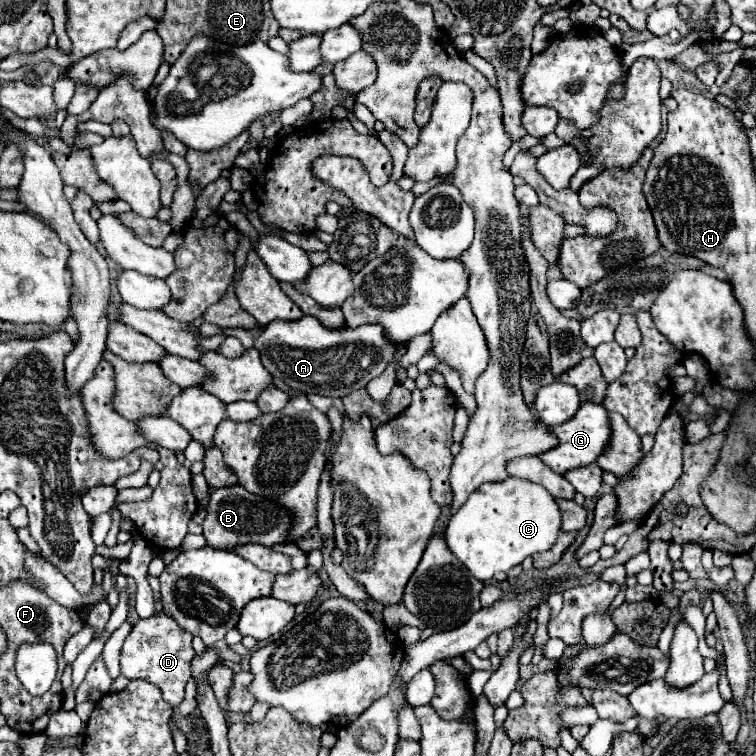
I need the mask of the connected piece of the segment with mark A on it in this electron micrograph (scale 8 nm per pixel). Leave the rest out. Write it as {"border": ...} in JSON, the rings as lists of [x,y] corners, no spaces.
{"border":[[[302,316],[300,320],[272,320],[256,336],[254,348],[260,352],[264,368],[270,372],[272,382],[280,390],[290,396],[316,392],[332,398],[342,398],[364,388],[372,378],[386,370],[396,350],[396,346],[384,340],[384,334],[376,324],[332,332],[314,316]]]}

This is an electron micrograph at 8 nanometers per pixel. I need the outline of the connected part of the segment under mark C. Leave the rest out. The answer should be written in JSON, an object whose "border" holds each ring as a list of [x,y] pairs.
{"border":[[[508,478],[502,482],[484,482],[448,520],[444,542],[448,550],[482,582],[496,572],[508,572],[526,556],[546,552],[560,532],[560,510],[556,500],[540,484]]]}

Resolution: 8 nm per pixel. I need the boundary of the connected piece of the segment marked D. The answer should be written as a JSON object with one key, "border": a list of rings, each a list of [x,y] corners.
{"border":[[[152,616],[148,620],[138,620],[138,628],[130,632],[122,646],[120,670],[128,680],[142,678],[156,684],[162,690],[162,696],[172,708],[176,708],[184,698],[184,686],[190,680],[190,660],[194,658],[192,634],[178,628],[178,624],[166,616]]]}

